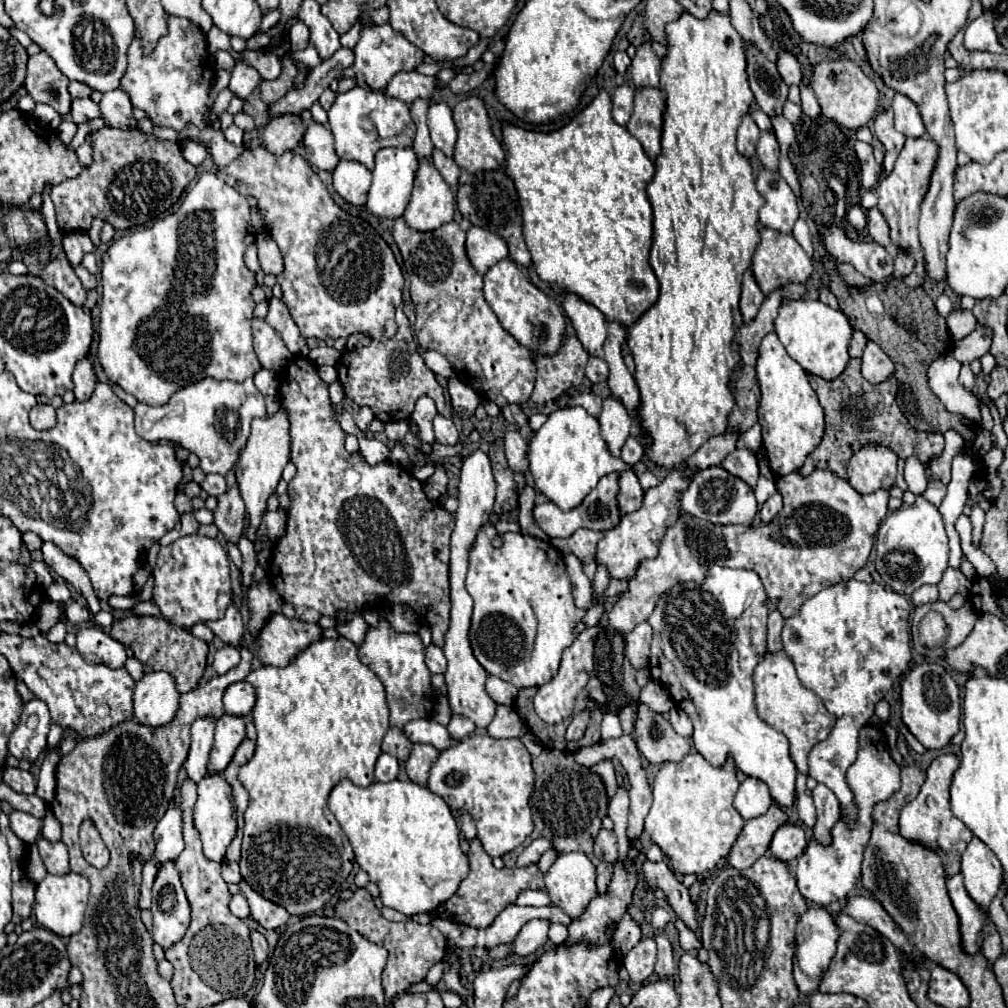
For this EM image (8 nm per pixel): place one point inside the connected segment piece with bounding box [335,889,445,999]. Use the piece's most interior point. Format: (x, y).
(413, 949)

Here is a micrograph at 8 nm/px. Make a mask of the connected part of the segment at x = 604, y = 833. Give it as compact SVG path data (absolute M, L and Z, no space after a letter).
M601 829L595 837L595 843L593 843L593 851L599 859L603 861L609 861L609 863L615 863L617 859L617 839L613 835L613 831L607 831L607 829Z

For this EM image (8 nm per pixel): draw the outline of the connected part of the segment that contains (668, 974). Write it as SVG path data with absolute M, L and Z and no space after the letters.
M657 935L655 937L657 943L657 963L655 963L655 973L661 979L673 979L673 971L675 971L675 959L673 959L673 951L671 951L671 943L667 941L665 935Z

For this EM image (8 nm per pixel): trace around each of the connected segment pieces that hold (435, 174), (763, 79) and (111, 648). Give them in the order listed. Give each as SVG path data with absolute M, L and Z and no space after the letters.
M421 157L415 173L415 187L405 209L405 221L413 229L431 231L453 219L455 197L431 157Z
M751 45L745 47L745 55L747 55L749 83L757 105L769 117L781 115L781 107L787 99L787 85L781 79L777 67L771 65L771 61L767 61L767 57L759 53L759 49L751 49Z
M97 627L77 631L77 649L87 663L104 664L111 669L123 667L127 659L125 647Z

